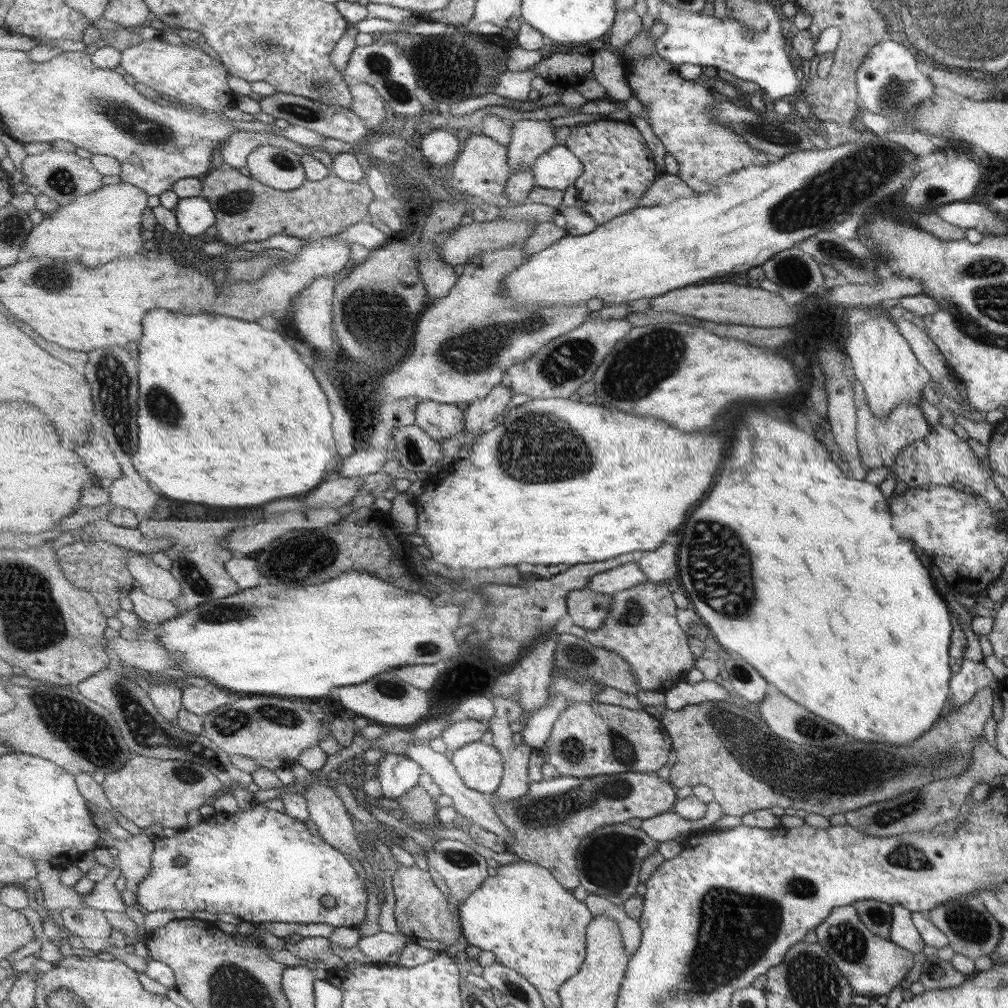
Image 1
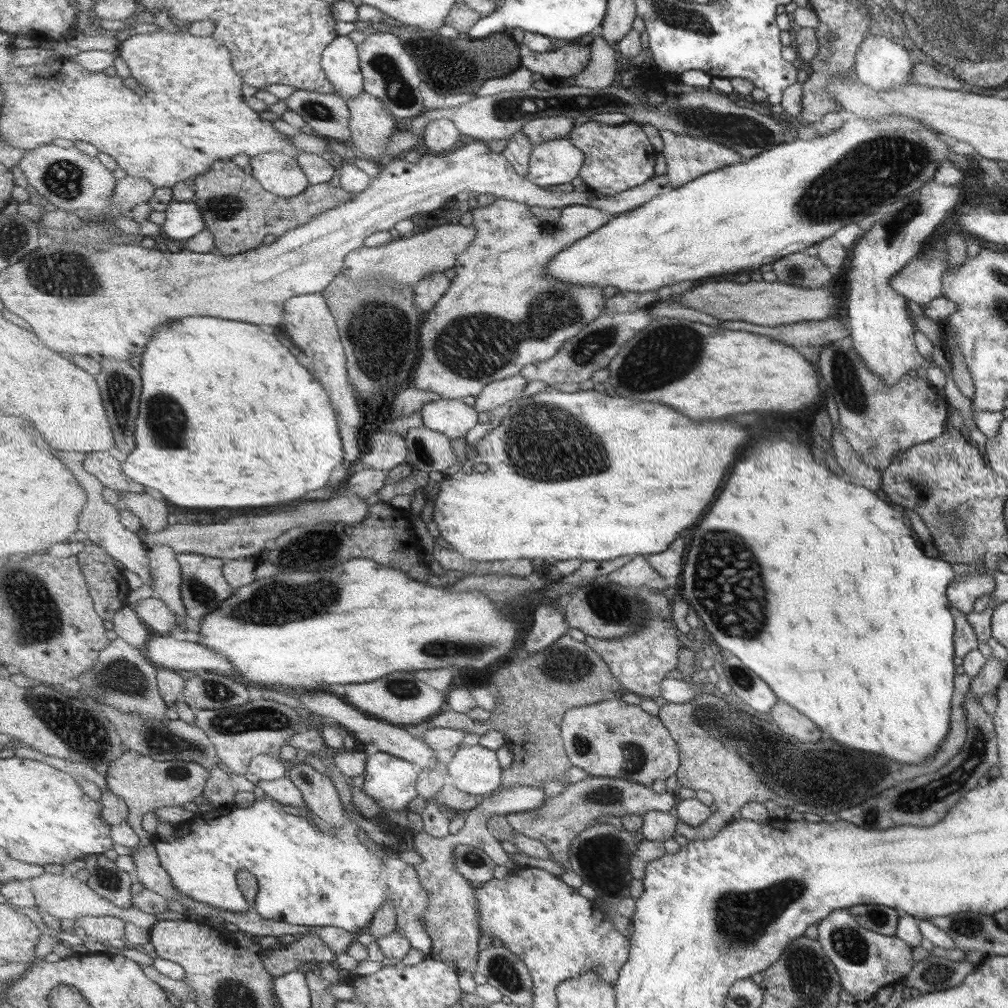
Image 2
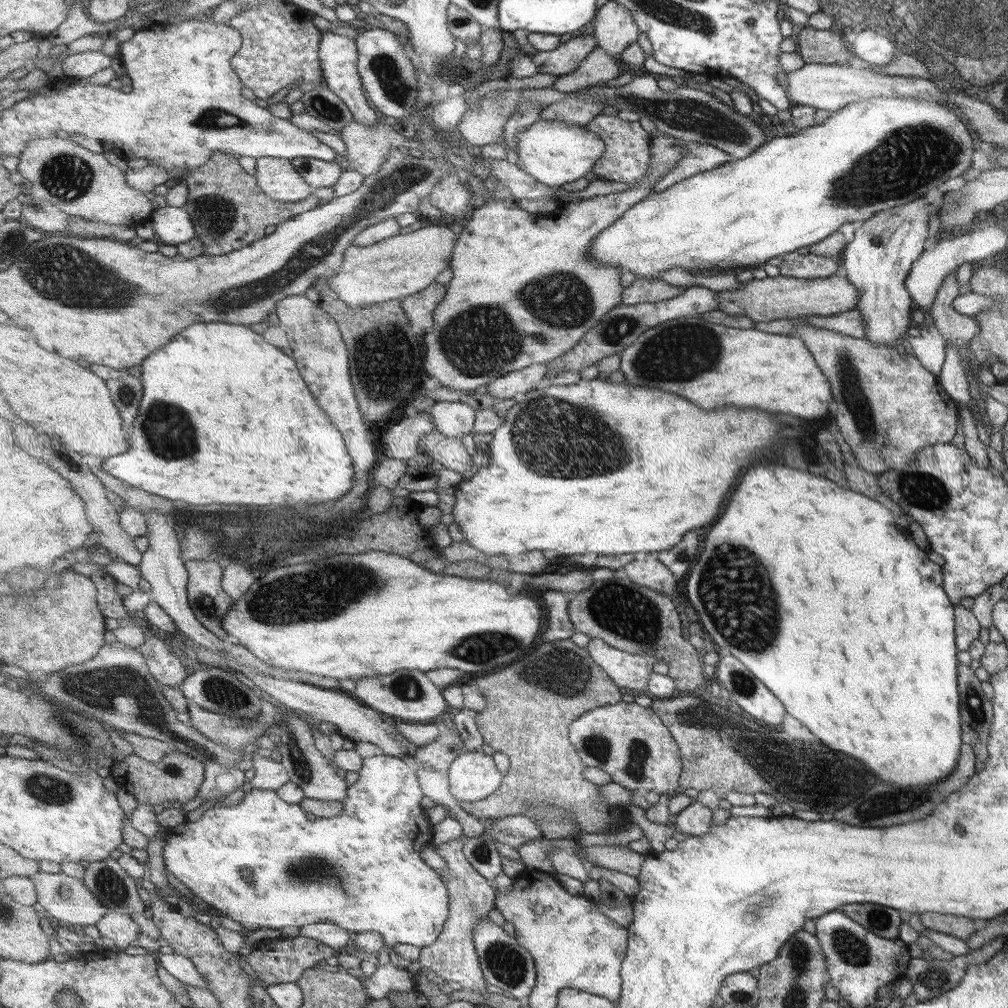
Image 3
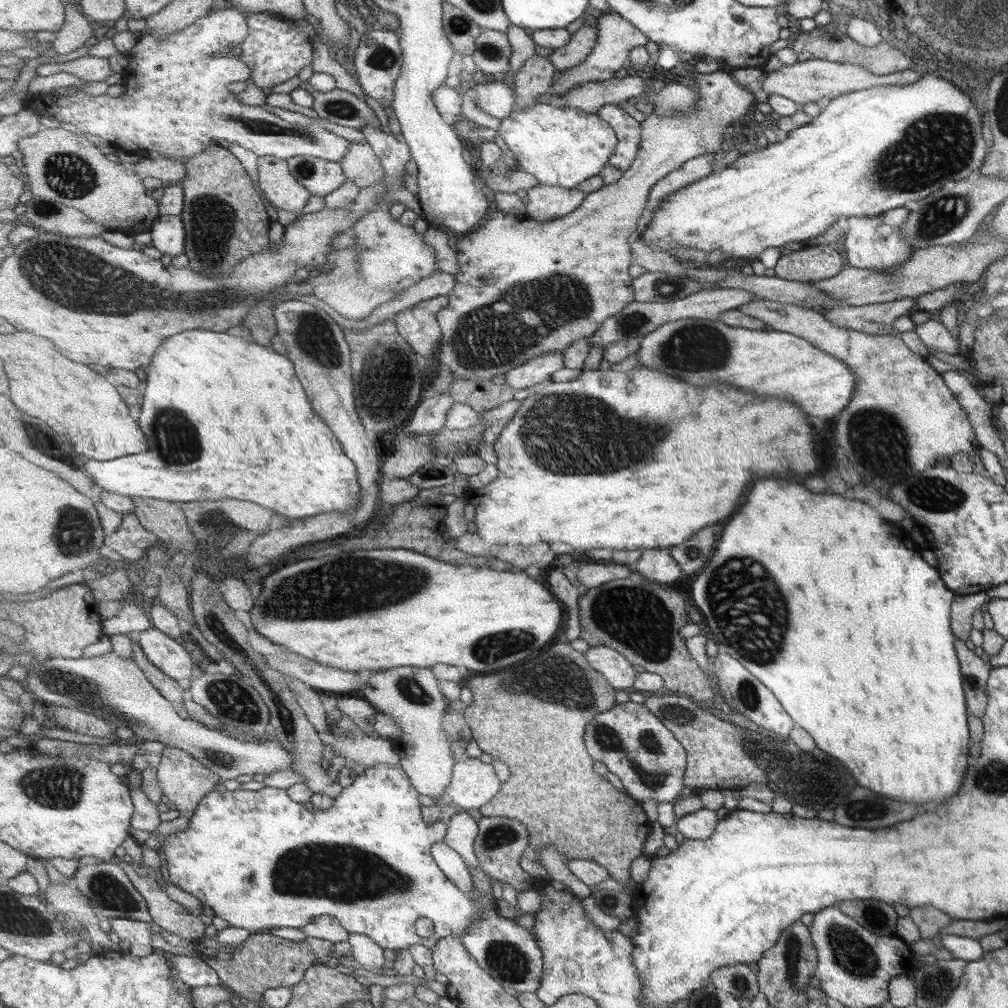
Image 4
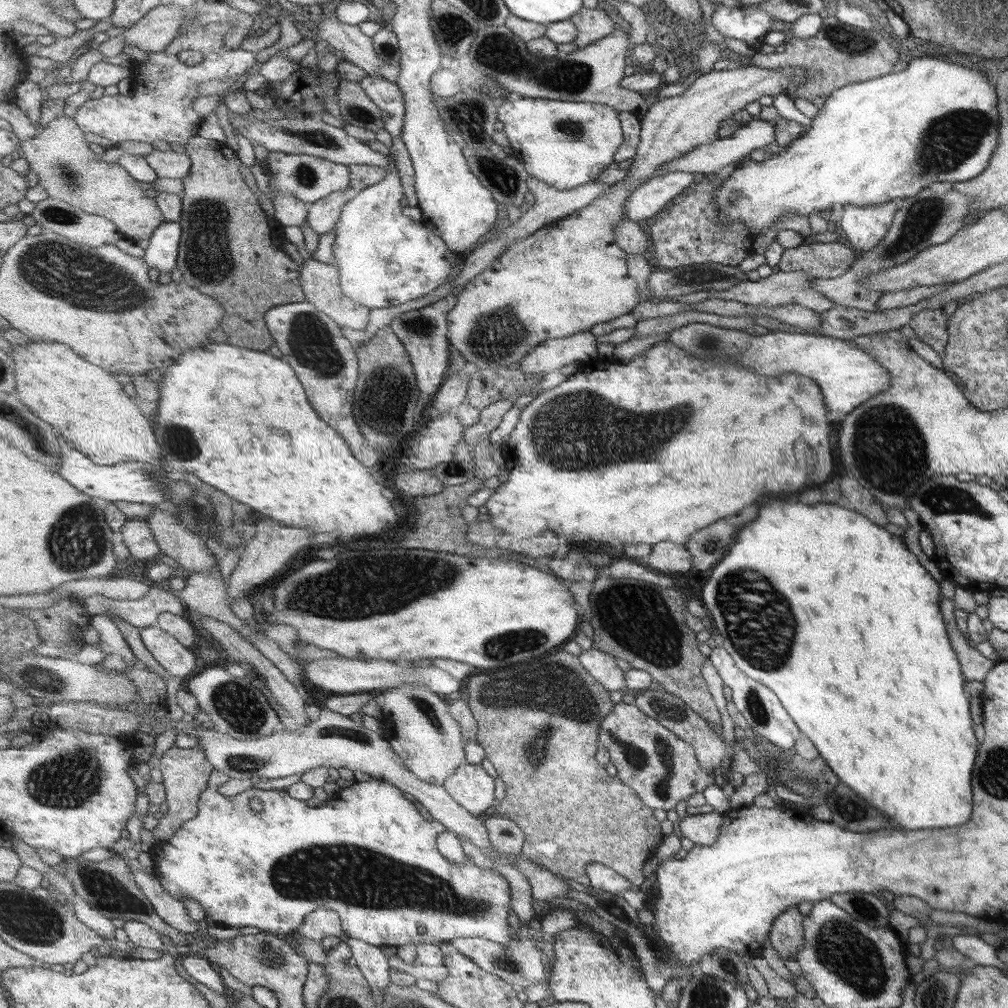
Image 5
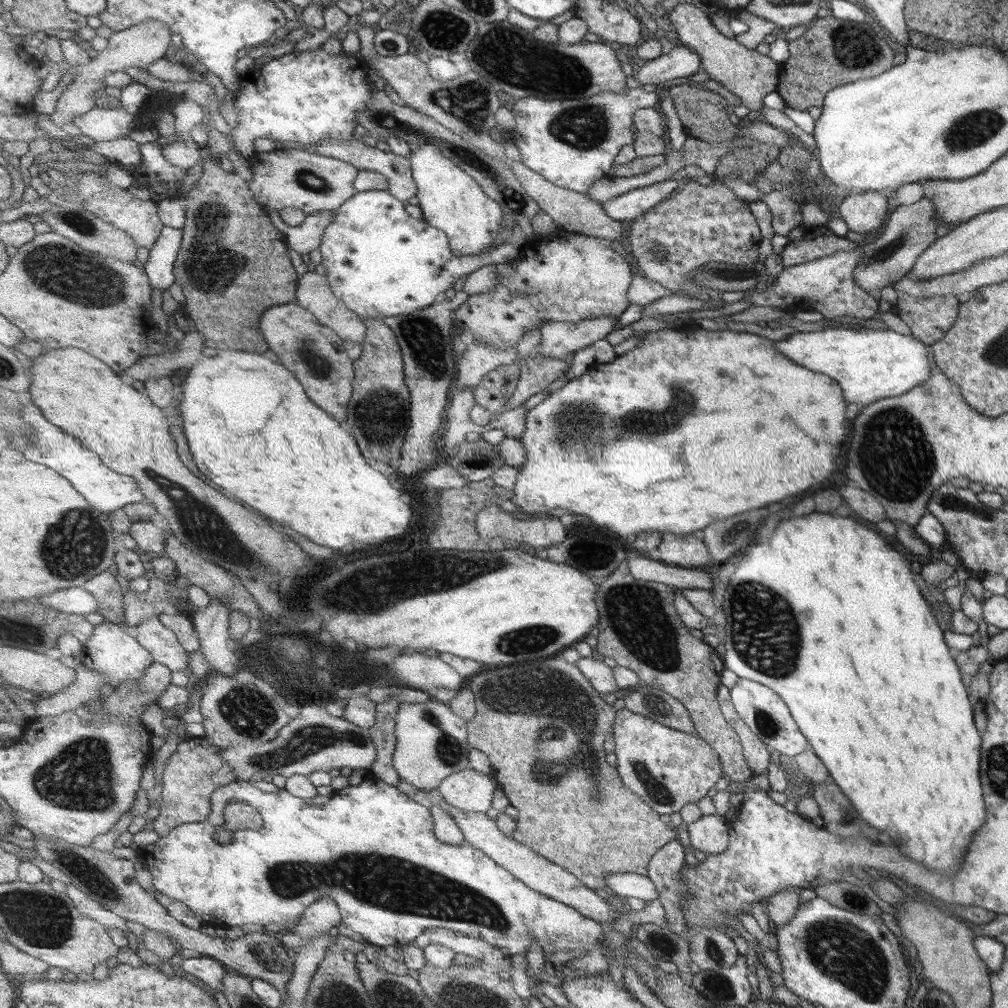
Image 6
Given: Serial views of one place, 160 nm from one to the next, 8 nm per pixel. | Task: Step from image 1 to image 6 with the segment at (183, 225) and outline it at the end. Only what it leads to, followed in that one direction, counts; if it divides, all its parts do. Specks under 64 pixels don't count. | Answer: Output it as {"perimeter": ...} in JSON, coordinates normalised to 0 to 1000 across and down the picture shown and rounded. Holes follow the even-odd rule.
{"perimeter":[[[165,224],[161,234],[156,238],[154,246],[149,248],[149,255],[143,262],[146,273],[149,274],[151,285],[163,290],[170,282],[174,282],[174,261],[181,246],[183,229]]]}

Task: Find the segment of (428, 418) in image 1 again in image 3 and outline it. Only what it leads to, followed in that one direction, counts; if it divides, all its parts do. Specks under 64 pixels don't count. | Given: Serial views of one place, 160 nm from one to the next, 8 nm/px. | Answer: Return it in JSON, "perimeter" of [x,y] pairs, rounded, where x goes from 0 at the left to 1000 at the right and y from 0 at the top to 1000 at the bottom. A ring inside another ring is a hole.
{"perimeter":[[[432,399],[427,407],[434,430],[441,434],[456,435],[460,431],[468,432],[472,422],[472,407],[460,399]]]}

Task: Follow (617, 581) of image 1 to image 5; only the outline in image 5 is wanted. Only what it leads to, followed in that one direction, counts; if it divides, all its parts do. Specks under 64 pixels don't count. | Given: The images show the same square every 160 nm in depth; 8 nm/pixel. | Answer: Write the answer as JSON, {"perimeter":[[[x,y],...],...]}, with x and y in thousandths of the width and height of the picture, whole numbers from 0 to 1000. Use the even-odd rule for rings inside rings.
{"perimeter":[[[656,538],[647,543],[648,548],[642,555],[642,560],[646,560],[650,565],[664,569],[664,567],[684,567],[688,563],[687,552],[680,540]]]}

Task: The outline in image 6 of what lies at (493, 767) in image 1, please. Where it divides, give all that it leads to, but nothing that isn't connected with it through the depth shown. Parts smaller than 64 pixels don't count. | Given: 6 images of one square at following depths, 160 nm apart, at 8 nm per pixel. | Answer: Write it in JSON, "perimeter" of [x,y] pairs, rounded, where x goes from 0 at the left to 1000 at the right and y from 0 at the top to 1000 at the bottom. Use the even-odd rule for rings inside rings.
{"perimeter":[[[468,762],[447,768],[435,783],[437,789],[450,801],[464,805],[485,806],[489,788],[494,782],[489,772]]]}

